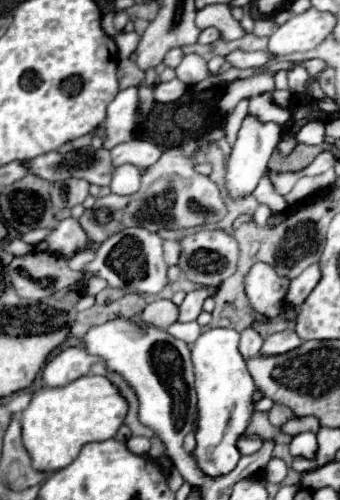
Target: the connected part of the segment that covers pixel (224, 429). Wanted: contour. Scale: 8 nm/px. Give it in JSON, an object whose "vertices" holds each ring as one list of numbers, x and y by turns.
{"vertices":[[210,328,198,336,190,350,198,392,198,446,192,452,192,456,208,476,228,474,236,466,240,458,236,442,240,434,246,432,250,416,254,412,252,394,256,386,252,382,252,376,248,374,242,354,238,352,238,338,240,334,232,328]]}

